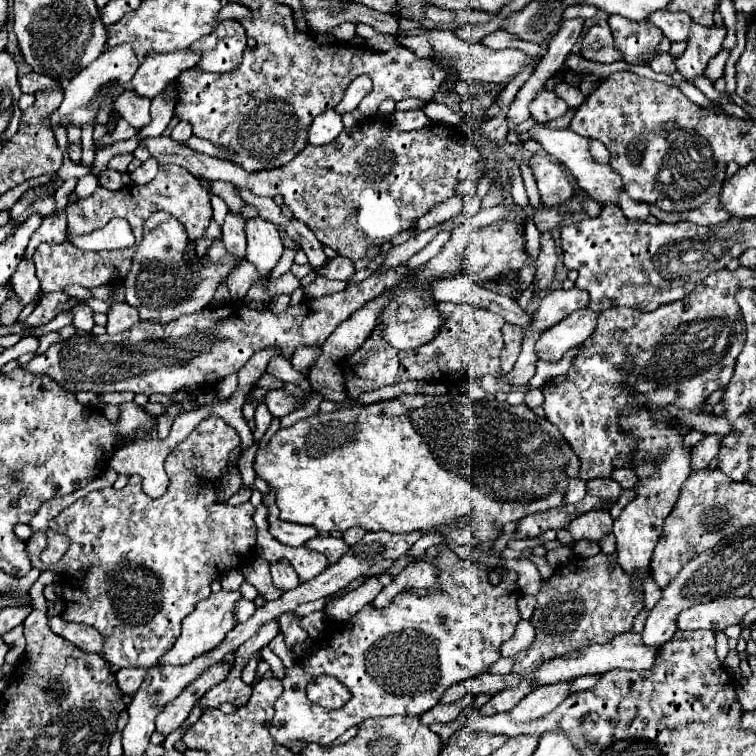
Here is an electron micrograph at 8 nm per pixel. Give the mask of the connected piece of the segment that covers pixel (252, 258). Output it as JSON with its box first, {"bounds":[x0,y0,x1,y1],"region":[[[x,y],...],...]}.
{"bounds":[246,216,282,272],"region":[[[256,216],[246,220],[246,260],[252,262],[260,272],[270,272],[282,256],[282,240],[278,228]]]}

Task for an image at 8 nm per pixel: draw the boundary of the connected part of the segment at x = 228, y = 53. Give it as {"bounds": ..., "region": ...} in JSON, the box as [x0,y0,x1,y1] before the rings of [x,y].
{"bounds":[190,20,246,72],"region":[[[224,20],[214,28],[212,34],[196,40],[190,48],[202,52],[198,68],[206,72],[230,72],[242,62],[246,34],[240,22]]]}

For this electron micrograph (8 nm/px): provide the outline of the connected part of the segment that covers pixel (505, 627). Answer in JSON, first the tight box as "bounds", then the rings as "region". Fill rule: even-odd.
{"bounds":[270,548,520,746],"region":[[[440,548],[438,556],[432,560],[438,568],[438,584],[428,590],[424,596],[416,596],[410,592],[400,592],[394,596],[392,604],[386,608],[372,608],[368,604],[362,612],[358,612],[352,620],[338,624],[338,632],[332,634],[330,640],[322,642],[318,652],[310,658],[302,658],[292,668],[286,670],[286,678],[282,680],[284,692],[276,702],[276,714],[270,726],[270,734],[276,742],[288,746],[286,742],[304,740],[316,744],[330,744],[338,736],[342,736],[348,728],[358,726],[366,718],[378,716],[412,716],[424,714],[440,702],[440,694],[456,682],[466,678],[484,674],[492,662],[500,658],[500,646],[508,638],[512,638],[516,624],[520,620],[516,608],[516,572],[506,572],[502,580],[494,586],[490,584],[490,572],[484,564],[478,562],[464,562],[452,550]],[[320,674],[336,676],[344,686],[352,690],[352,700],[342,706],[340,710],[326,710],[320,708],[306,698],[306,682]]]}

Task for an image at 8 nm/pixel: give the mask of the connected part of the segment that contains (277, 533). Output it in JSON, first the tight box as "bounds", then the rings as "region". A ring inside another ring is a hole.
{"bounds":[264,490,320,548],"region":[[[270,490],[270,494],[264,498],[264,504],[268,508],[268,520],[270,520],[270,534],[286,544],[286,546],[292,546],[292,548],[298,548],[298,546],[304,546],[308,540],[320,536],[320,532],[312,526],[292,526],[288,522],[280,522],[278,520],[278,510],[276,510],[276,504],[274,504],[274,494]]]}

